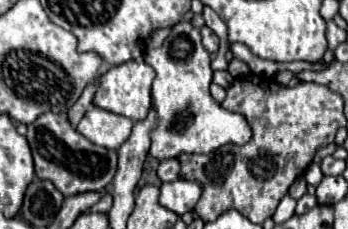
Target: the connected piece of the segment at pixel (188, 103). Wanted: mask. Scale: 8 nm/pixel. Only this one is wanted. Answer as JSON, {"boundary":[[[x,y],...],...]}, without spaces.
{"boundary":[[[177,22],[171,28],[171,34],[165,38],[161,48],[147,50],[145,52],[145,62],[153,66],[155,70],[155,80],[153,80],[153,106],[157,108],[157,126],[151,134],[151,148],[149,156],[157,160],[167,160],[167,158],[177,158],[181,152],[187,154],[209,154],[211,150],[217,150],[219,146],[225,144],[245,144],[251,138],[251,128],[247,126],[247,120],[241,114],[223,110],[209,94],[209,84],[213,78],[213,70],[209,66],[209,54],[201,44],[201,34],[191,22]]]}

